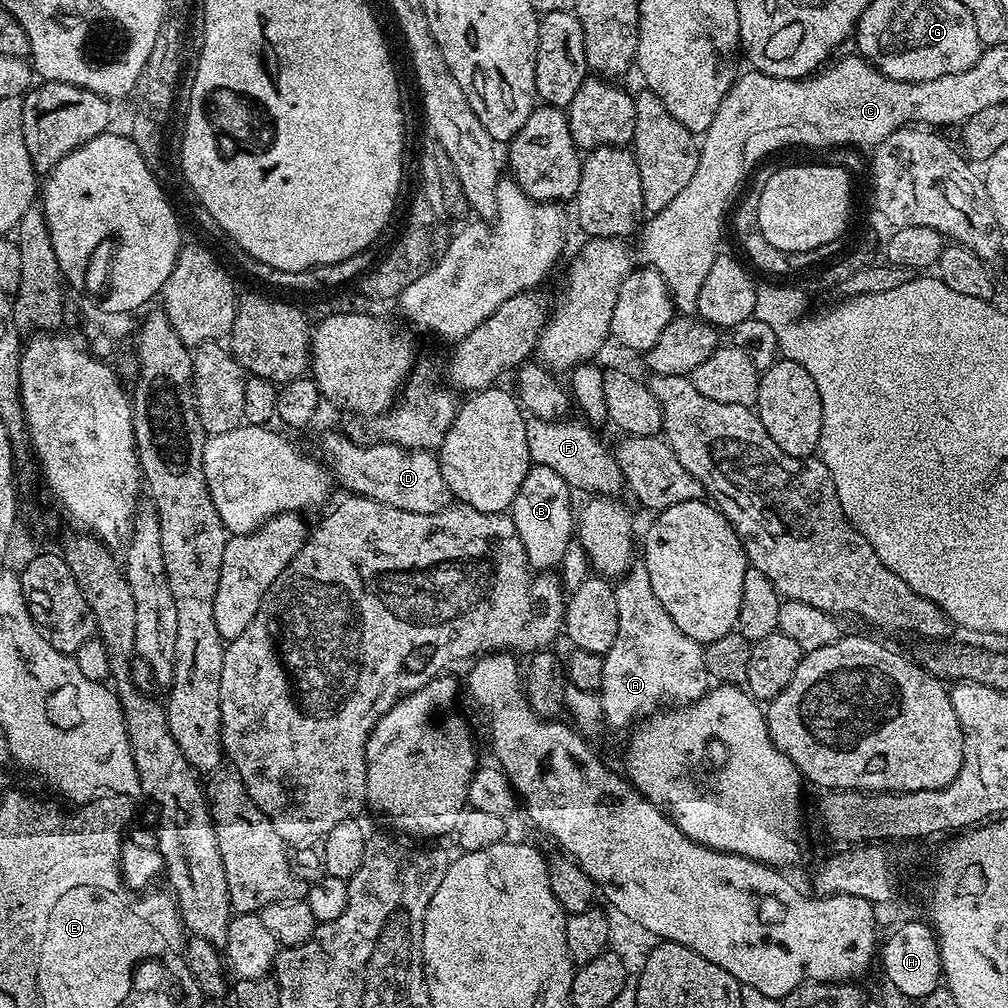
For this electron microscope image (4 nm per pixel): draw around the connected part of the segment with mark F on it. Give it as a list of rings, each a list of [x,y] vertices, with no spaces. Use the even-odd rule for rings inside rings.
[[[529,417],[526,424],[526,440],[527,449],[530,450],[533,463],[544,466],[549,466],[552,470],[562,475],[562,478],[567,481],[569,487],[579,491],[592,491],[596,496],[614,496],[619,488],[623,487],[623,476],[621,468],[617,464],[617,460],[613,451],[604,446],[603,442],[594,434],[593,429],[587,425],[582,425],[572,422],[570,418],[557,418],[554,420],[538,419]]]

